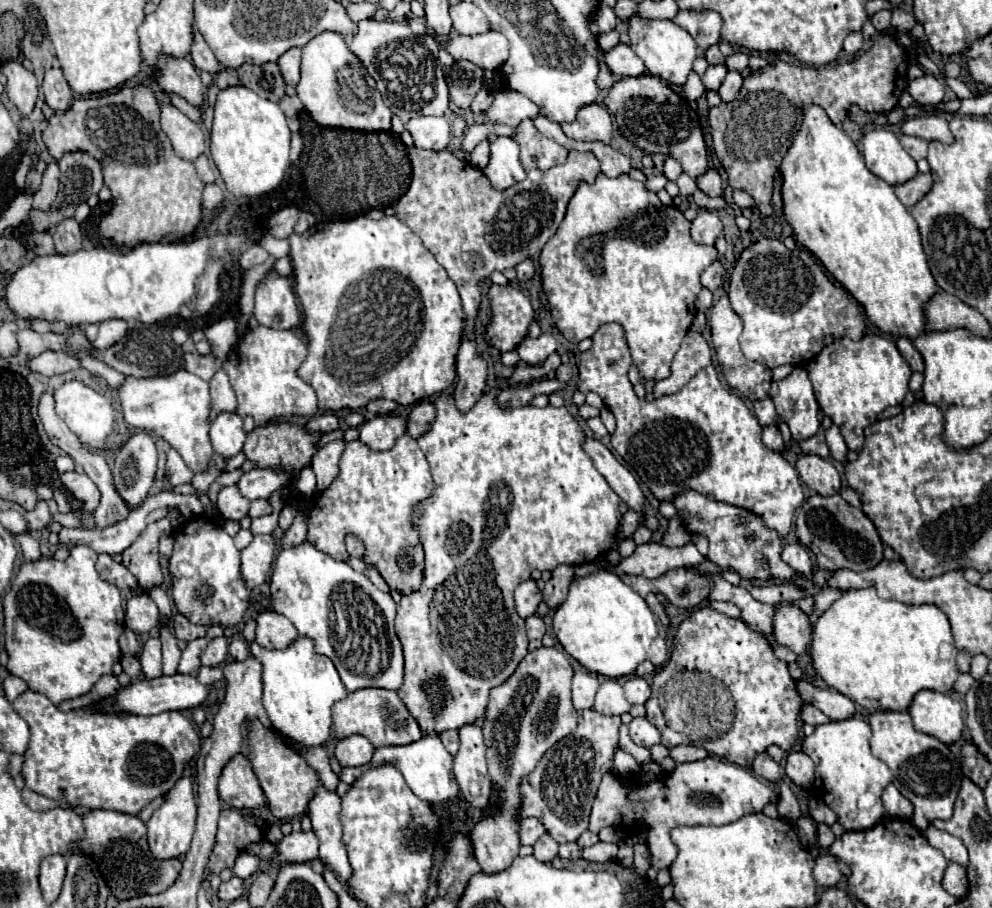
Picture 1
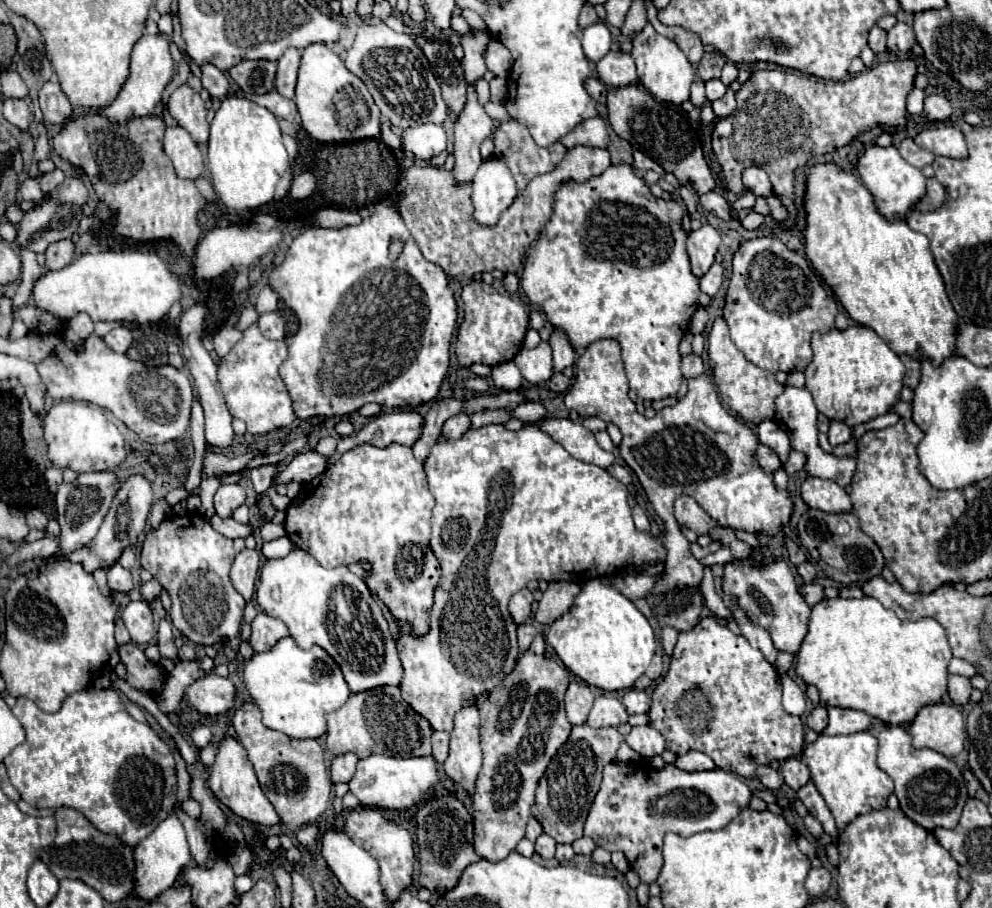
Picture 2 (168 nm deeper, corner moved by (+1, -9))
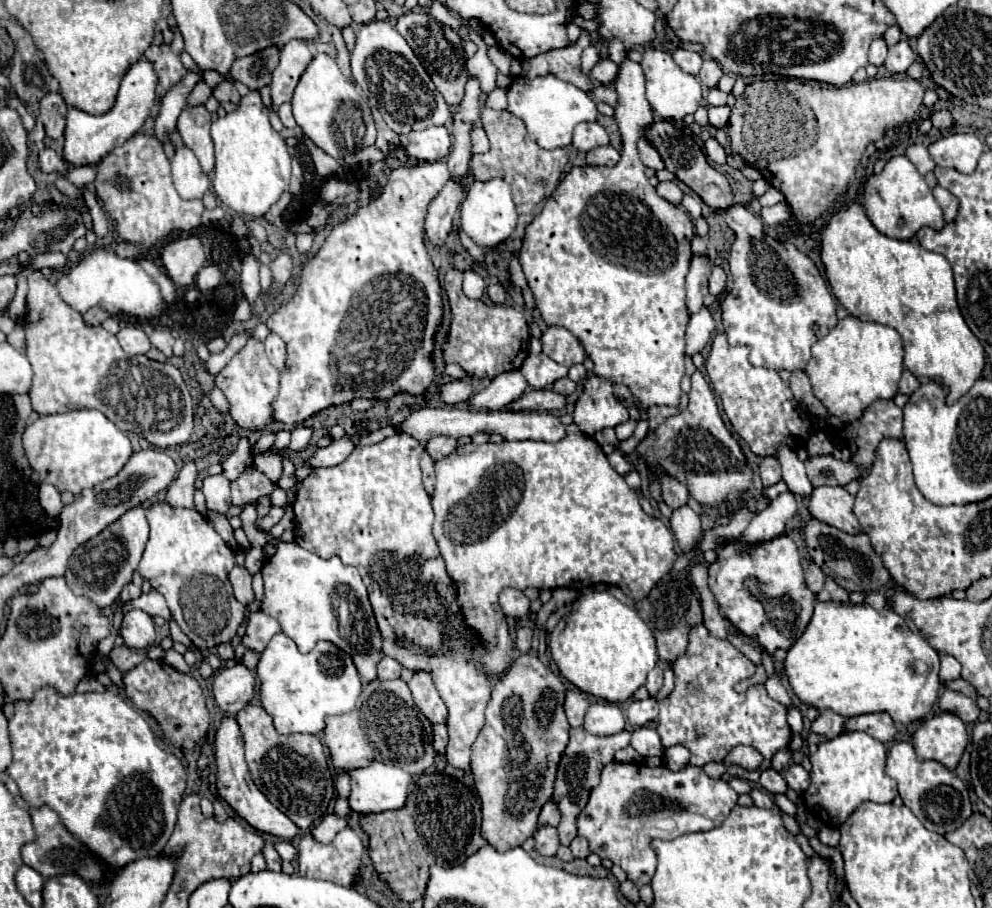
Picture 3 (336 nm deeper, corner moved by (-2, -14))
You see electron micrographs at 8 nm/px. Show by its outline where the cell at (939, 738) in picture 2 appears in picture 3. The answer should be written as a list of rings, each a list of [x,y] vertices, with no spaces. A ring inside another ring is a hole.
[[[940,712],[920,724],[912,736],[914,750],[922,760],[938,760],[954,770],[968,744],[966,724],[952,712]]]

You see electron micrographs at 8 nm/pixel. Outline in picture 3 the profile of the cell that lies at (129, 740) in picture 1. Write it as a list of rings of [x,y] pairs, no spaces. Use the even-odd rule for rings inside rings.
[[[42,688],[34,696],[32,702],[16,702],[16,712],[10,718],[10,738],[12,738],[12,752],[14,760],[8,766],[8,774],[14,778],[14,782],[20,788],[20,796],[30,804],[30,806],[50,806],[54,812],[60,814],[64,826],[82,840],[90,850],[94,850],[104,862],[110,862],[114,866],[114,872],[118,872],[122,866],[128,862],[134,862],[144,856],[154,856],[160,854],[174,830],[176,824],[176,814],[178,806],[182,802],[182,794],[186,790],[186,768],[184,764],[174,756],[164,752],[162,748],[156,746],[154,734],[148,726],[148,722],[139,710],[137,710],[130,701],[118,692],[106,690],[102,694],[98,692],[88,692],[88,694],[72,694],[72,696],[60,696],[54,688]]]

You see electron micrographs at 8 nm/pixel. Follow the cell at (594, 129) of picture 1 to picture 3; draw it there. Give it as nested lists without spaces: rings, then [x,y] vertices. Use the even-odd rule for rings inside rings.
[[[582,122],[574,128],[574,142],[572,146],[580,152],[588,152],[598,146],[608,144],[608,134],[598,122]]]

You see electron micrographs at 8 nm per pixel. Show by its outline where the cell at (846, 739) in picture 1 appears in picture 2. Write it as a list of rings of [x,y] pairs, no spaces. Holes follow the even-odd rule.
[[[859,731],[851,735],[819,735],[819,739],[803,749],[801,761],[811,769],[815,787],[825,799],[829,811],[833,813],[839,831],[845,829],[849,821],[857,815],[887,807],[887,797],[893,793],[891,777],[881,771],[875,763],[877,759],[877,739],[869,731]]]

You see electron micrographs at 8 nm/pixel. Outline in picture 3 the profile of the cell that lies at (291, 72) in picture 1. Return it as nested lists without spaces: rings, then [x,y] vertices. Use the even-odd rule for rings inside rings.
[[[290,40],[284,48],[280,48],[280,64],[272,74],[272,104],[274,112],[278,110],[280,104],[290,102],[294,88],[314,58],[312,48],[304,40]]]

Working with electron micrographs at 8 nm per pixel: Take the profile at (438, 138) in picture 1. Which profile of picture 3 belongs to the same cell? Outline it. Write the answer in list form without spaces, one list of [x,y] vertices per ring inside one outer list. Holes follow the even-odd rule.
[[[430,126],[422,132],[408,134],[406,152],[418,160],[438,162],[450,154],[450,134],[444,126]]]

